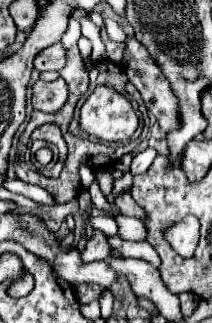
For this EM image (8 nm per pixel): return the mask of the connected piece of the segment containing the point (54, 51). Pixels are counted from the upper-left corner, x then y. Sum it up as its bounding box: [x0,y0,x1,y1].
[34,43,66,73]

